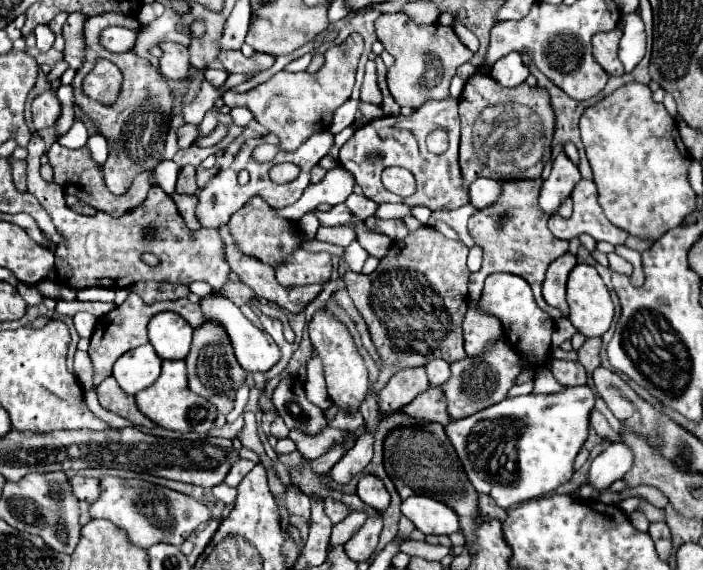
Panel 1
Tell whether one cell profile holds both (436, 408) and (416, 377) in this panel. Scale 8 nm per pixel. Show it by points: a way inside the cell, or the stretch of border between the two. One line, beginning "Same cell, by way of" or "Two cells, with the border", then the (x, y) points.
Two cells, with the border (402, 409), (405, 408), (405, 406), (408, 405), (408, 403), (411, 403), (420, 393), (423, 393), (431, 384)

